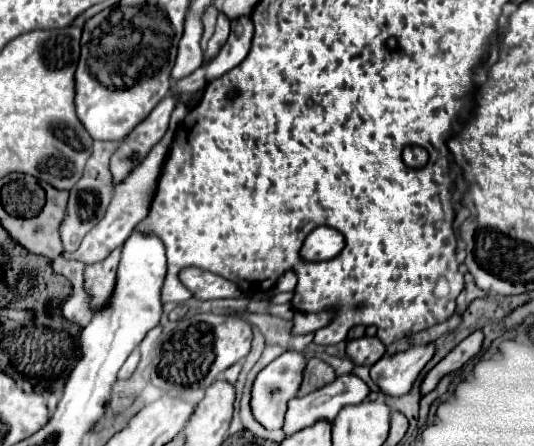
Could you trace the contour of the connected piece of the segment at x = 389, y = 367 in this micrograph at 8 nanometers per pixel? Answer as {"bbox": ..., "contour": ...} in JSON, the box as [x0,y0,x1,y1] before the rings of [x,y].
{"bbox":[371,343,435,395],"contour":[[[435,343],[409,347],[407,351],[395,355],[383,355],[371,367],[371,379],[379,385],[379,389],[387,395],[403,395],[411,389],[413,381],[421,373],[421,369],[429,363],[435,353]]]}

